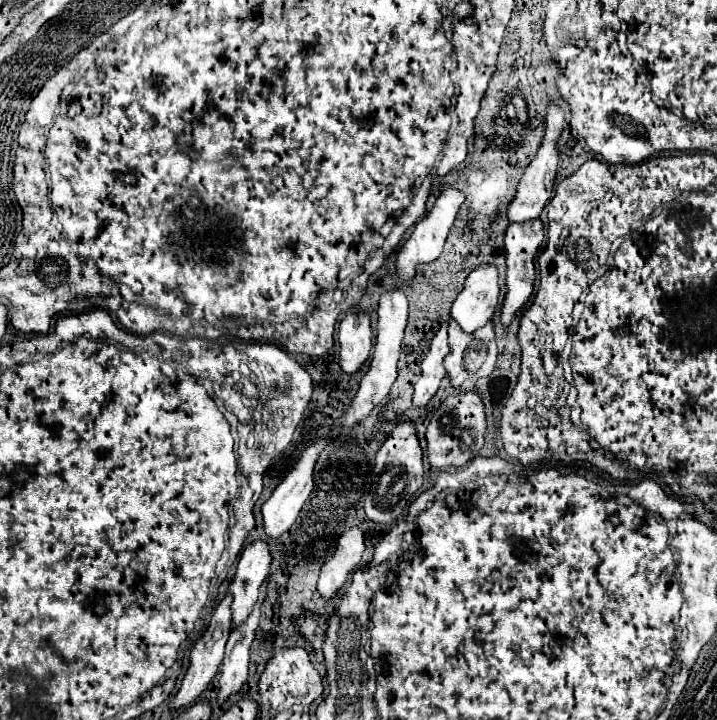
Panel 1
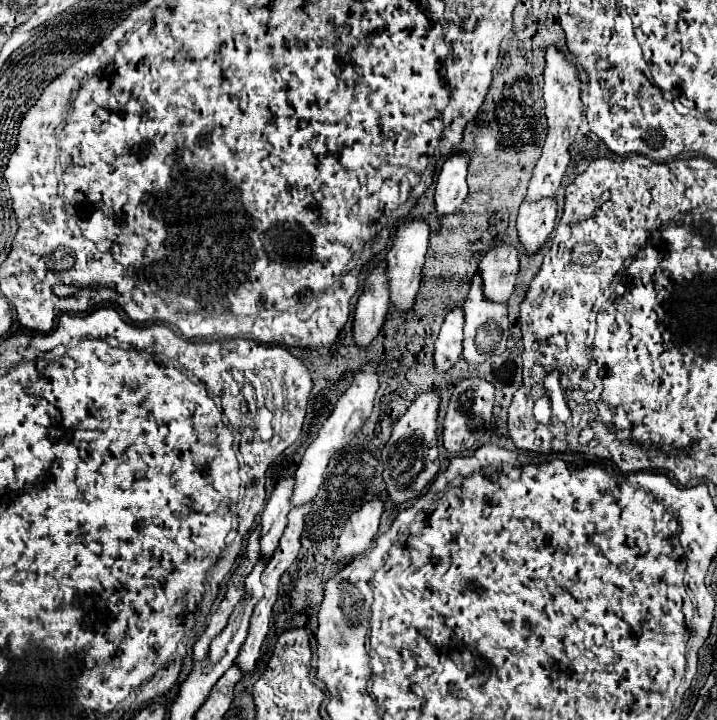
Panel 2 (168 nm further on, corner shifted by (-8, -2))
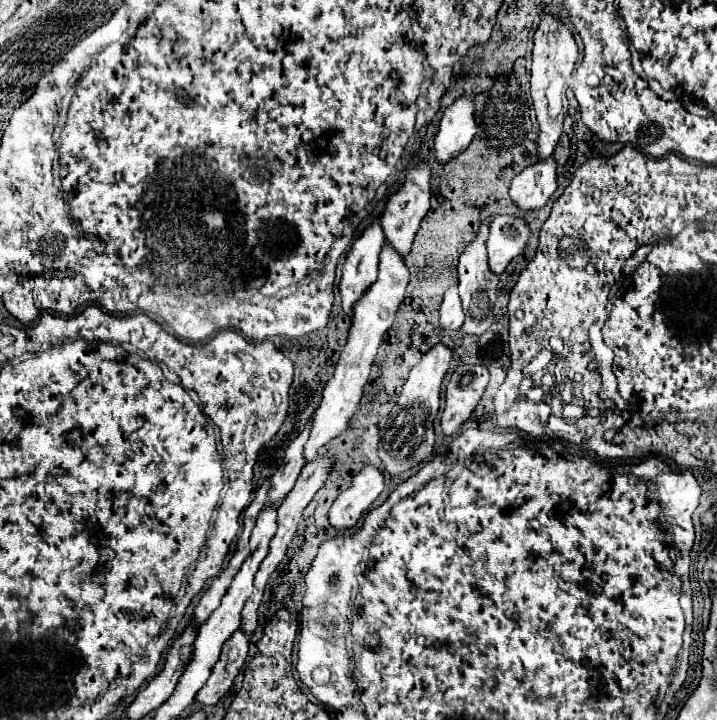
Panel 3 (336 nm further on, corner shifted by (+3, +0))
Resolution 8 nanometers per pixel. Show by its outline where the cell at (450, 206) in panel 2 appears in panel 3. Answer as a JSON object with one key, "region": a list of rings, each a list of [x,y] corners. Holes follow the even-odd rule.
{"region":[[[458,96],[444,110],[438,134],[434,138],[438,162],[444,164],[468,148],[468,144],[472,142],[476,134],[474,112],[476,108],[470,96]]]}

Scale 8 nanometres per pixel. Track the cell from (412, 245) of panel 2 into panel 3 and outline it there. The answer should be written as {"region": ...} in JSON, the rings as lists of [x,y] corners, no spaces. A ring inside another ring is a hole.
{"region":[[[422,162],[418,166],[414,166],[412,170],[406,172],[406,178],[404,178],[404,184],[388,198],[386,202],[386,208],[384,208],[384,214],[382,214],[382,228],[384,228],[384,234],[386,234],[386,240],[402,254],[406,256],[410,252],[410,246],[414,242],[414,232],[418,230],[422,218],[426,216],[428,208],[430,208],[430,196],[432,196],[432,190],[430,190],[430,176],[432,176],[432,168],[428,162]]]}

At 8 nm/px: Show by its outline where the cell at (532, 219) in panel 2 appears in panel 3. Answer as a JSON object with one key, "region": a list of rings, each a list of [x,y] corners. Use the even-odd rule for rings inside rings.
{"region":[[[554,156],[538,160],[526,166],[514,176],[510,184],[510,196],[522,212],[542,208],[556,192],[556,160]]]}

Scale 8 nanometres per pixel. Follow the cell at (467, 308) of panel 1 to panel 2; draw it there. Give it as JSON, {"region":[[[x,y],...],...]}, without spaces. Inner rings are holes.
{"region":[[[501,244],[487,252],[479,262],[479,276],[483,280],[483,296],[489,302],[507,302],[513,294],[519,272],[517,250]]]}

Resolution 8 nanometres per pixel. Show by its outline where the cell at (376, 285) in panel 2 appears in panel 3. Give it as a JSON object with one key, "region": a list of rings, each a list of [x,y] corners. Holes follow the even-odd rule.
{"region":[[[374,218],[358,240],[354,240],[350,252],[346,254],[346,262],[342,266],[342,280],[338,284],[342,296],[342,308],[350,316],[352,302],[366,292],[366,288],[378,276],[378,254],[384,244],[384,232],[380,218]]]}

